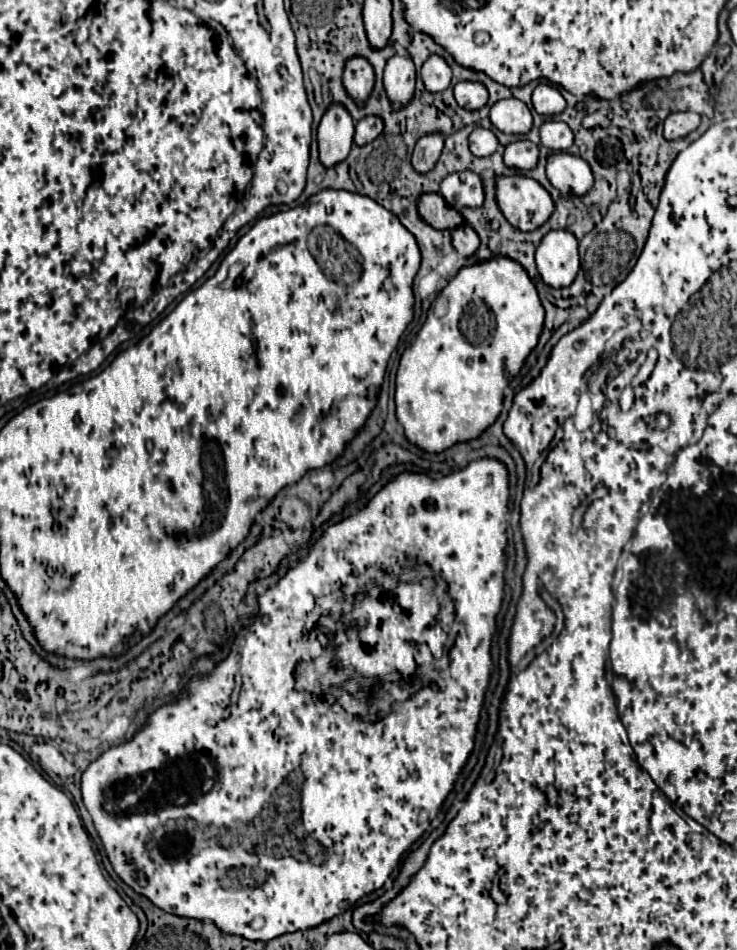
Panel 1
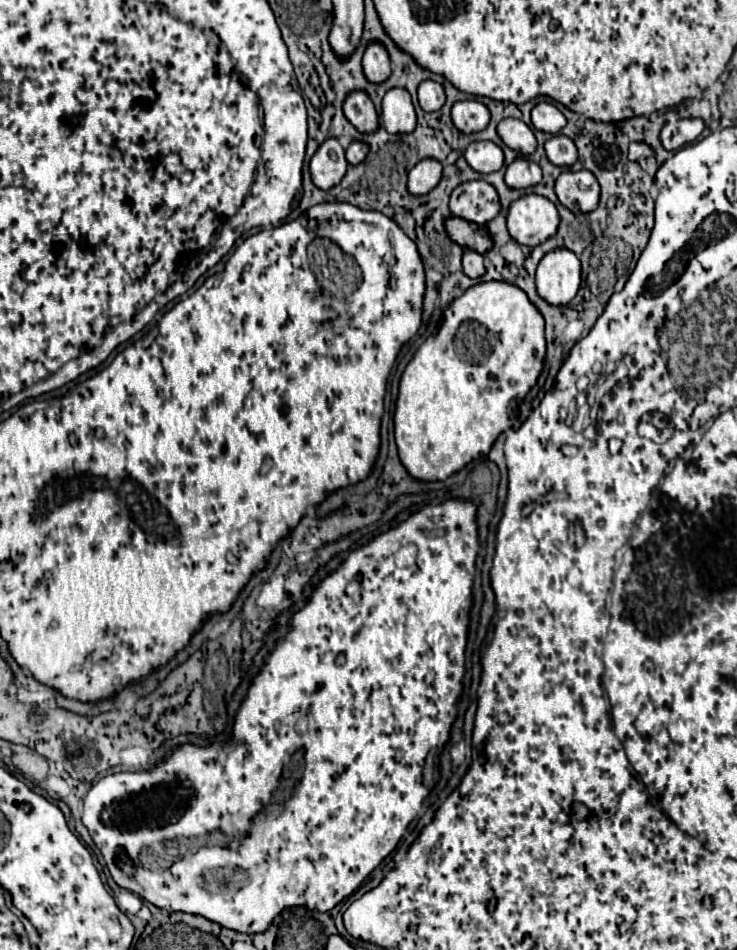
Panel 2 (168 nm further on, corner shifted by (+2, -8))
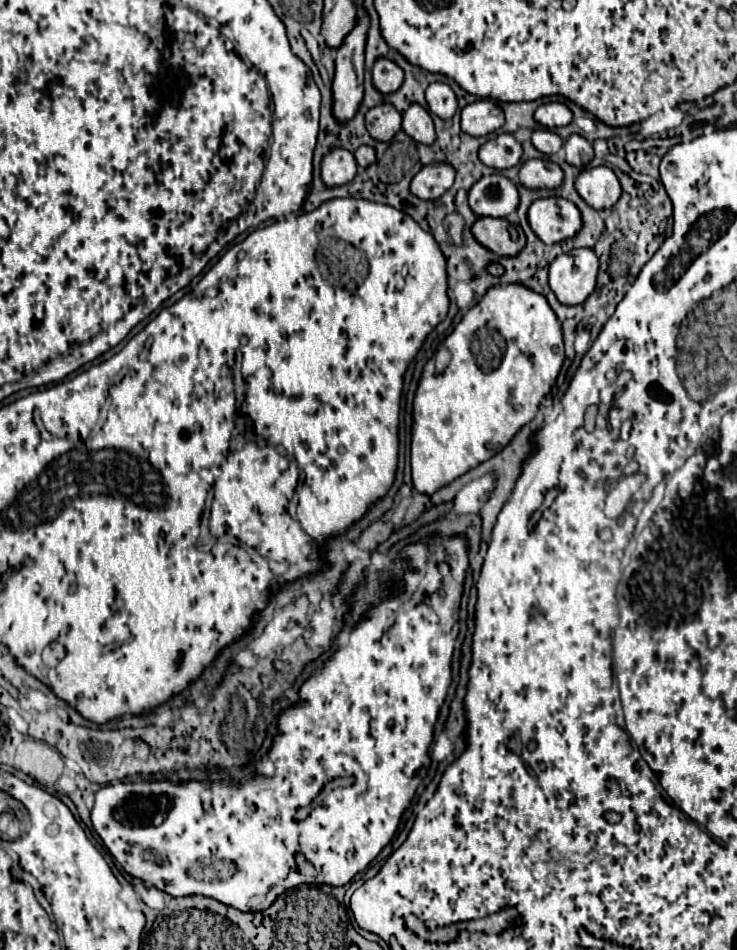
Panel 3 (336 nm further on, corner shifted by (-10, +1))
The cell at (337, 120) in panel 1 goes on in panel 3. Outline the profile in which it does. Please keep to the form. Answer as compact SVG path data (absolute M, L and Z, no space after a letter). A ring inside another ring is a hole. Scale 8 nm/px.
M335 148L321 162L321 178L327 188L335 188L347 184L357 174L355 156L349 150Z

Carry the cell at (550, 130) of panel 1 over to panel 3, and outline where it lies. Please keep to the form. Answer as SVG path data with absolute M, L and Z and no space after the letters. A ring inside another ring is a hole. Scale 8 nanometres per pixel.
M573 134L565 146L565 160L571 164L571 166L577 166L577 168L585 168L591 160L593 160L593 146L579 134Z

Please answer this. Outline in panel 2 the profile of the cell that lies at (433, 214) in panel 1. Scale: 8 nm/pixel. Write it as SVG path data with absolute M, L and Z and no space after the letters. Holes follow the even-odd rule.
M447 217L445 231L463 249L475 249L479 253L485 253L491 249L491 237L483 225L477 227L477 223L465 221L461 217Z

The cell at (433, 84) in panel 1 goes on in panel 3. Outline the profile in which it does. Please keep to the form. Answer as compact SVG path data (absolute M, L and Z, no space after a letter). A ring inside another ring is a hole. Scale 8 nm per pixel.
M435 82L427 88L427 106L435 116L441 116L443 120L449 120L457 112L457 98L449 84Z

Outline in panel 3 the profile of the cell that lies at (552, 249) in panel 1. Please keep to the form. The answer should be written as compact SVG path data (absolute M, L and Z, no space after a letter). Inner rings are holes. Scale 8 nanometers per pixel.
M577 248L551 262L549 286L557 300L567 306L583 304L595 290L599 258L589 248Z

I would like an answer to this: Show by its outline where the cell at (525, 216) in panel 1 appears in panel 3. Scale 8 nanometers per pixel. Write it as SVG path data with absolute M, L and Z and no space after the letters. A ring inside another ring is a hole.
M545 198L531 204L529 224L545 244L557 244L573 238L581 230L583 220L573 202L565 198Z

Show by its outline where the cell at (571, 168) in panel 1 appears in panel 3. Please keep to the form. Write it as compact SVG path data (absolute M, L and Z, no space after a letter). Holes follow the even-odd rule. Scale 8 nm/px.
M607 166L585 168L575 180L575 188L579 196L595 210L611 208L621 196L621 184L613 170Z

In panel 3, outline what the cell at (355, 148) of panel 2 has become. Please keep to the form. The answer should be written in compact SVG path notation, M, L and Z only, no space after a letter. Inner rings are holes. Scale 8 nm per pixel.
M359 146L357 150L355 150L355 160L357 160L357 164L359 166L369 166L369 164L373 164L373 160L375 160L375 150L371 148L371 146Z

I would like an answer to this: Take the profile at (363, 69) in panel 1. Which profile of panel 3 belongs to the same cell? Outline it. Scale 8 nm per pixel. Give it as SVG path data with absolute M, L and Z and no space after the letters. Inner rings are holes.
M381 104L365 114L367 132L379 142L389 142L401 130L401 114L391 104Z

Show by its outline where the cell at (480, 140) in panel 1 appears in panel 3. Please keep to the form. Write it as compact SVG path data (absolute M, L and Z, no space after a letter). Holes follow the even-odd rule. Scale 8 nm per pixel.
M499 134L479 150L481 162L495 170L513 168L515 164L519 164L521 154L523 154L523 148L511 134Z

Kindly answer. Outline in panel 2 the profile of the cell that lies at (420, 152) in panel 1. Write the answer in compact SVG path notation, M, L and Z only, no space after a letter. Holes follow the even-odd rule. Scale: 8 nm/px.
M421 159L411 171L409 171L409 193L413 195L425 195L429 193L439 181L441 181L441 163L437 159Z

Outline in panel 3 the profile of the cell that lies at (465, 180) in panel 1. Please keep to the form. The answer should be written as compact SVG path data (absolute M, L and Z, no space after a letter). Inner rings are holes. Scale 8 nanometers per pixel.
M503 174L483 176L469 192L469 206L477 216L505 218L519 206L519 192L515 184Z

